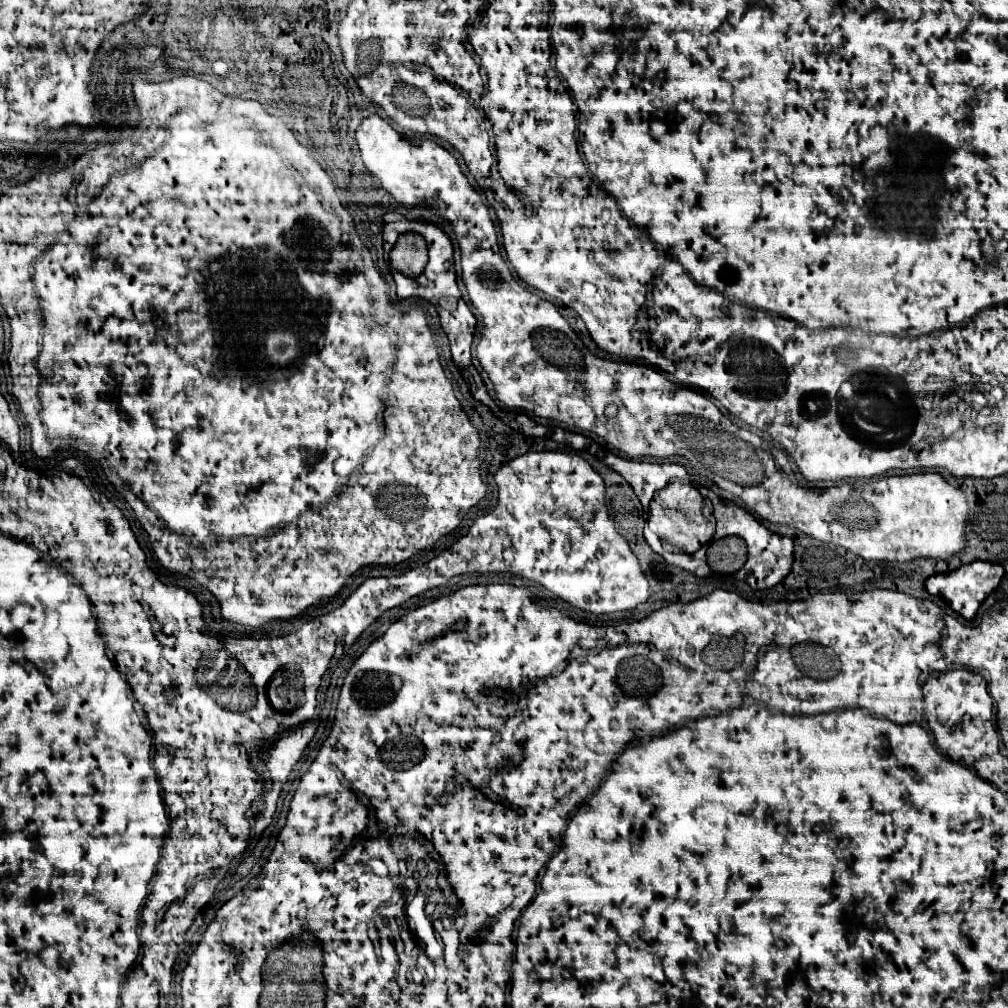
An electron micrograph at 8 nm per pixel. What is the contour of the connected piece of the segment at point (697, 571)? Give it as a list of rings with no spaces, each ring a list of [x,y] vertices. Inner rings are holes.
[[[650,544],[650,548],[654,552],[658,552],[668,564],[672,566],[678,566],[678,568],[684,568],[688,572],[692,572],[694,576],[710,576],[710,570],[708,570],[708,564],[706,564],[706,548],[702,548],[700,552],[694,552],[692,556],[684,556],[684,554],[674,554],[674,552],[666,552],[662,550],[660,544]]]

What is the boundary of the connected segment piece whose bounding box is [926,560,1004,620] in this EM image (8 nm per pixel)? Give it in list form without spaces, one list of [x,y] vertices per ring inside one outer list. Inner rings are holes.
[[[976,560],[972,564],[966,564],[958,570],[952,570],[948,574],[934,574],[926,580],[926,590],[932,594],[932,596],[942,596],[948,600],[950,608],[954,612],[958,612],[962,618],[966,620],[972,620],[980,608],[980,604],[986,600],[986,596],[996,590],[996,586],[1000,584],[1004,576],[1004,568],[1000,564],[994,564],[994,562],[982,562],[982,560]]]

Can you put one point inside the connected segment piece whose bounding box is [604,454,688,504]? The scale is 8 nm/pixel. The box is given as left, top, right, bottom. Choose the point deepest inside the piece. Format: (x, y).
(645, 478)

